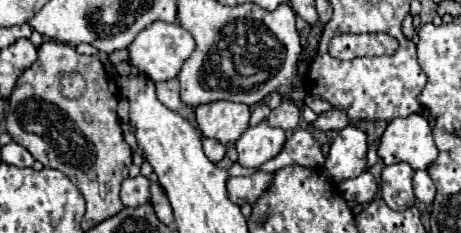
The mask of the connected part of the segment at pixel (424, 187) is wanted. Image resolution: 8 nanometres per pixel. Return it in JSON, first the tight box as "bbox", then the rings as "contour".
{"bbox":[414,171,436,203],"contour":[[[416,171],[416,175],[414,175],[414,191],[416,191],[418,201],[422,201],[422,203],[432,203],[436,189],[434,189],[434,183],[432,183],[432,179],[428,177],[426,171]]]}

